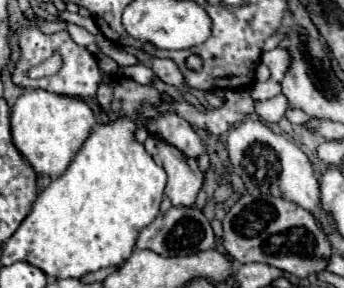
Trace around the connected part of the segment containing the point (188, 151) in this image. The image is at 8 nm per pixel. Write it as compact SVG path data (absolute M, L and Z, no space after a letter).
M164 114L164 116L156 118L148 126L148 132L158 134L168 144L180 148L186 156L198 156L204 150L202 138L194 132L194 128L184 118L180 118L176 114Z

